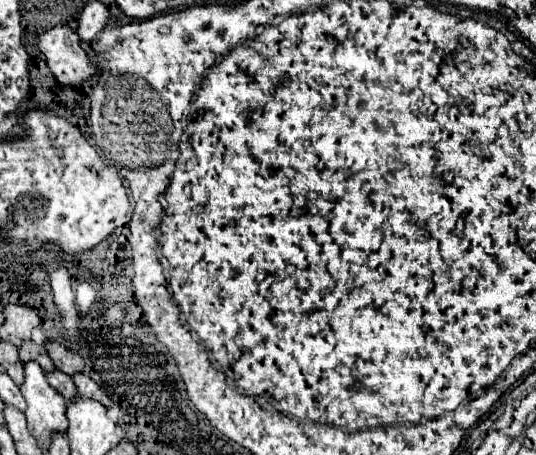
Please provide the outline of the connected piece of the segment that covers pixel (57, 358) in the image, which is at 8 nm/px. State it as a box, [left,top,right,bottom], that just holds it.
[47,342,85,376]

